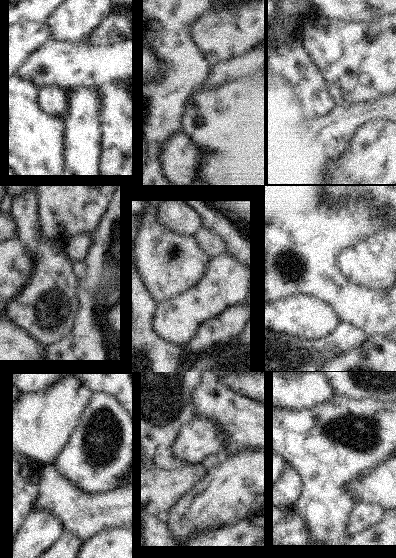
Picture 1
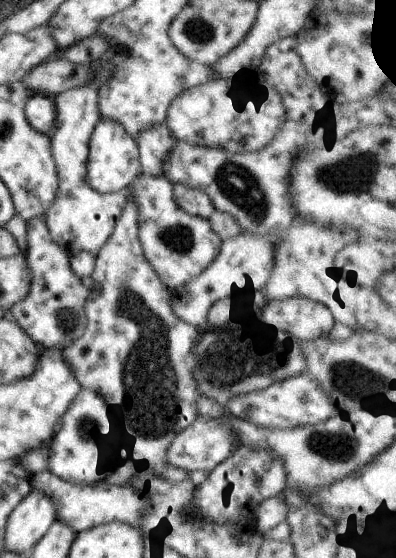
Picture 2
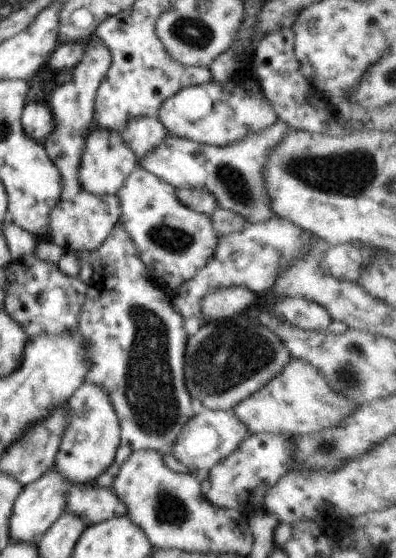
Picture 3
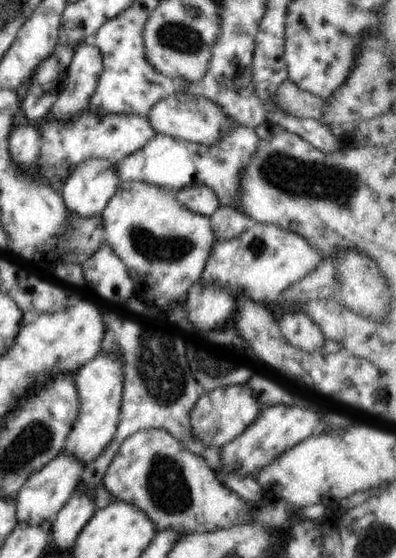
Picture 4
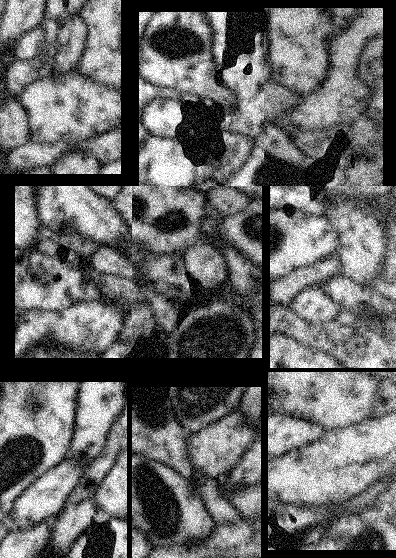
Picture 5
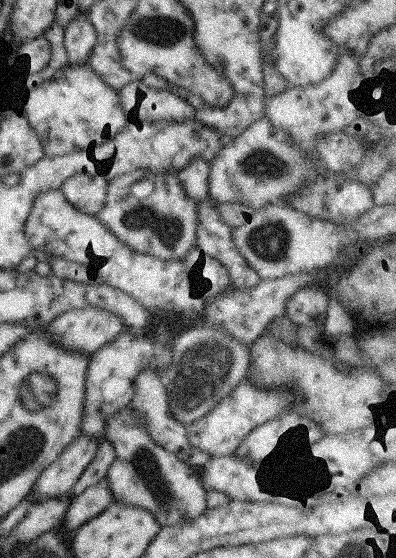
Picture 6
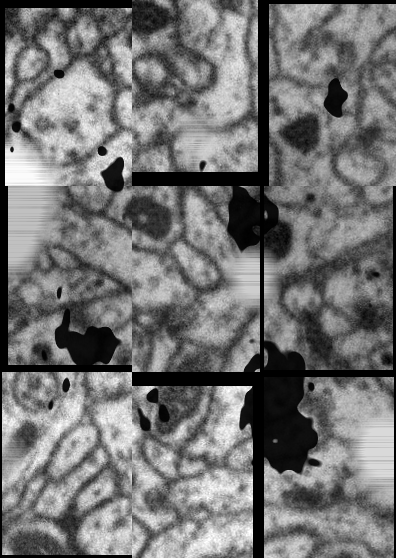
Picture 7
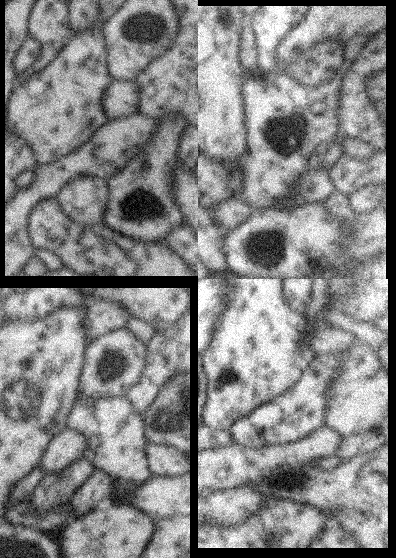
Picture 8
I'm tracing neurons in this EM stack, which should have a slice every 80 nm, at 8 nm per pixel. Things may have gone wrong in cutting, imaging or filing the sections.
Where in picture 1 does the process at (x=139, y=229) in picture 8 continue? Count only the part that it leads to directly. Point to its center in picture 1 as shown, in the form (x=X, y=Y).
(x=169, y=263)

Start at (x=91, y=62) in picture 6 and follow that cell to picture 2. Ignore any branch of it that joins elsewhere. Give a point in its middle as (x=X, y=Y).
(x=150, y=73)

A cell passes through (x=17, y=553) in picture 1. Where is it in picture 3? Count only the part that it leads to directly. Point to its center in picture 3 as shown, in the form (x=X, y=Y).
(x=42, y=503)

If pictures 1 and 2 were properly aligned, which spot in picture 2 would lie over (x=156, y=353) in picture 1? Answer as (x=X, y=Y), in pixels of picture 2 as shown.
(x=171, y=339)

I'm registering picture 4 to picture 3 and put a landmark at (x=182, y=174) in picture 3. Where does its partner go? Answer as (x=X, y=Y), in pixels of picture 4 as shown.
(x=180, y=179)

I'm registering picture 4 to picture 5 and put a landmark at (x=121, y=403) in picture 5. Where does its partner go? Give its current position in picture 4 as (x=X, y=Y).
(x=134, y=373)

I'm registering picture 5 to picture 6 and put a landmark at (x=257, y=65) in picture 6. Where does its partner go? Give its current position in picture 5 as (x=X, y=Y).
(x=263, y=77)

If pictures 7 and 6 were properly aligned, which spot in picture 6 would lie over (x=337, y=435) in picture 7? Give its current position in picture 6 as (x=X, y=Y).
(x=340, y=430)

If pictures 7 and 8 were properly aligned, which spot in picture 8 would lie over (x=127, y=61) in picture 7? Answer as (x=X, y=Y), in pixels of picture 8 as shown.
(x=128, y=50)

